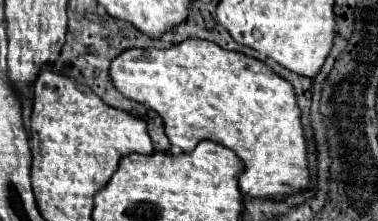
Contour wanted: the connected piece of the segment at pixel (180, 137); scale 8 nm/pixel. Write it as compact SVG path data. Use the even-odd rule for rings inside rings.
M187 39L171 49L131 49L121 53L111 63L111 77L119 93L155 109L163 117L171 145L179 147L183 153L191 153L203 139L211 139L235 151L245 163L245 171L239 177L239 189L247 197L281 201L301 189L309 189L307 143L293 85L273 73L263 61L243 53L225 51L211 41Z

